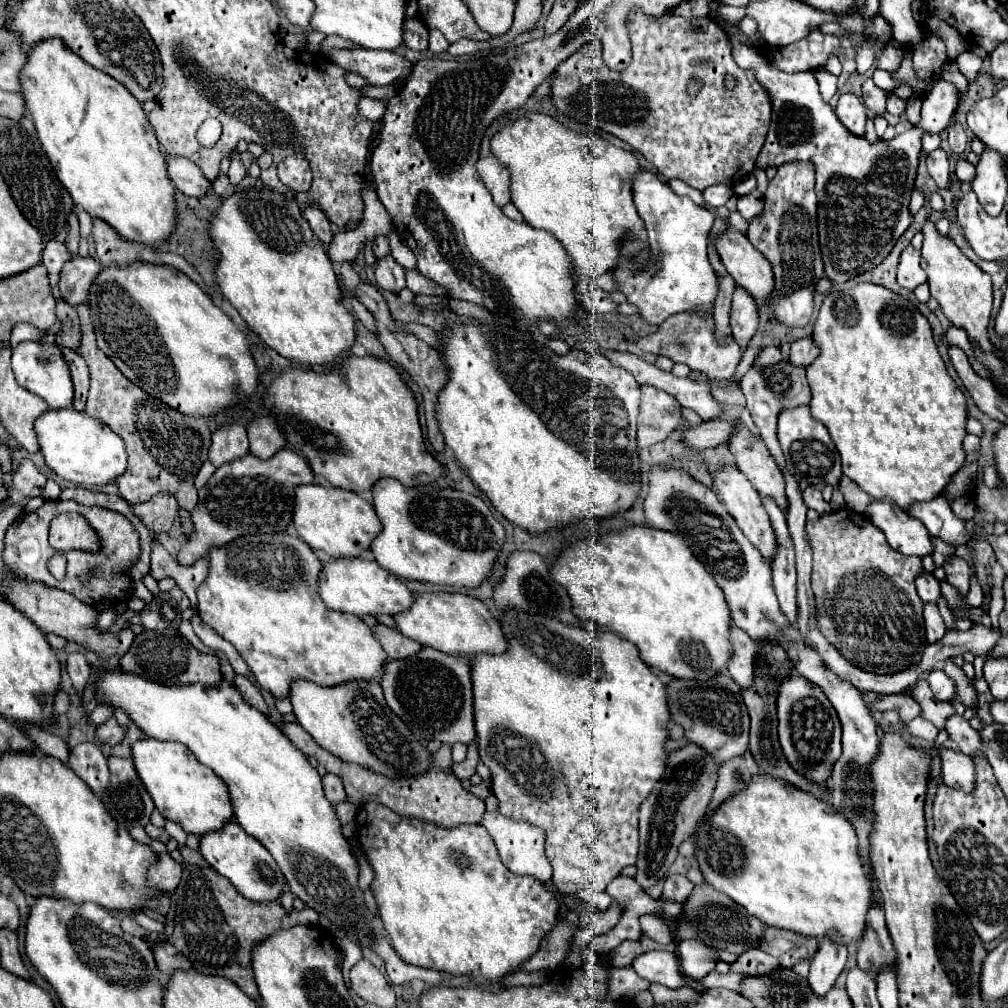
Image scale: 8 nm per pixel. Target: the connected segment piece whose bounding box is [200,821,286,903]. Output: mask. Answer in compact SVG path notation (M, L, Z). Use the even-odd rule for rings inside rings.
M236 821L224 823L218 831L208 831L200 837L200 853L208 861L208 865L218 871L222 877L226 877L238 893L252 901L274 901L280 897L286 881L280 873L278 865L270 857L270 853L264 849L260 841L256 841L252 835L248 835Z

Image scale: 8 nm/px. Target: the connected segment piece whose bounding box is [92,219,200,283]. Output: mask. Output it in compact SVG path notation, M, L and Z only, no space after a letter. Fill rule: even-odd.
M94 219L92 235L94 235L94 243L96 243L96 255L102 261L102 265L116 263L116 265L124 267L124 265L134 263L134 261L164 263L164 265L170 265L174 269L180 269L196 283L200 281L200 277L196 277L196 269L192 269L192 265L188 265L188 261L184 261L184 257L176 257L174 253L162 253L162 251L156 251L156 249L146 247L142 243L126 241L124 237L120 237L114 231L114 227L110 227L102 219Z

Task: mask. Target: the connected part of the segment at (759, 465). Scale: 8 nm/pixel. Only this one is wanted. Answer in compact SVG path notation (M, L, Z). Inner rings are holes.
M736 425L728 447L736 459L736 467L748 477L748 481L752 481L758 493L762 497L774 497L776 503L786 511L788 499L784 495L784 477L764 441L760 437L752 437L744 425Z

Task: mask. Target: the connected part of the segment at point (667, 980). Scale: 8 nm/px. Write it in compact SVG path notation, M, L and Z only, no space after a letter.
M648 951L642 953L634 959L632 969L646 981L650 983L660 983L670 989L678 989L686 983L678 961L676 953L672 951Z

